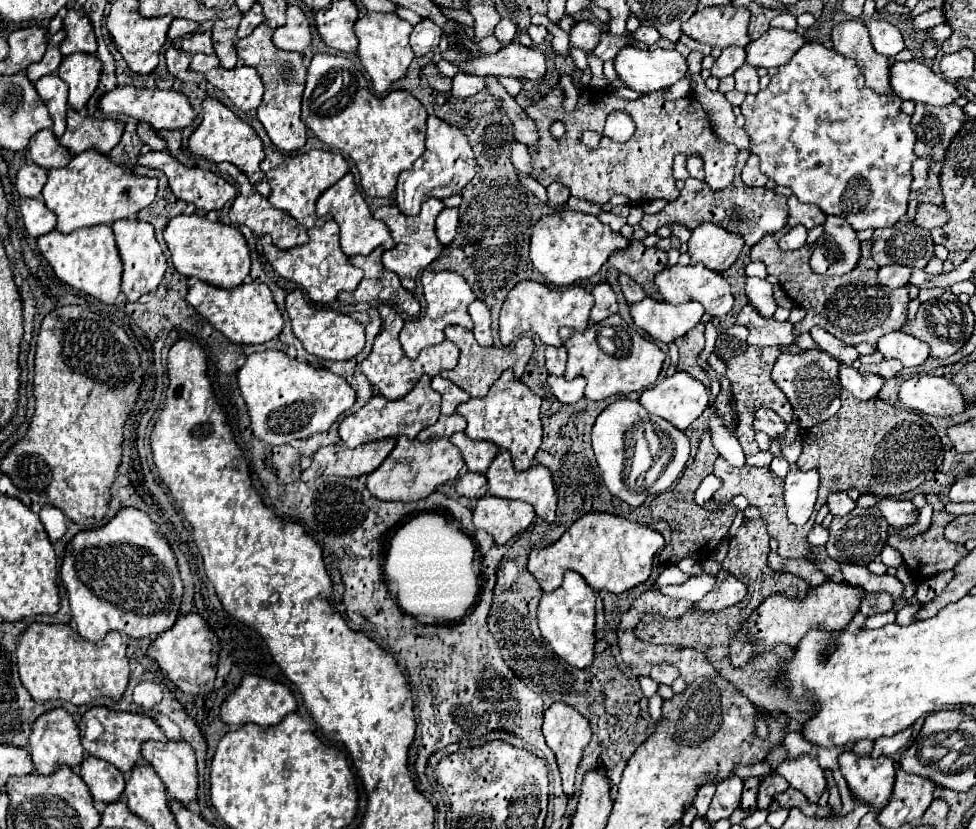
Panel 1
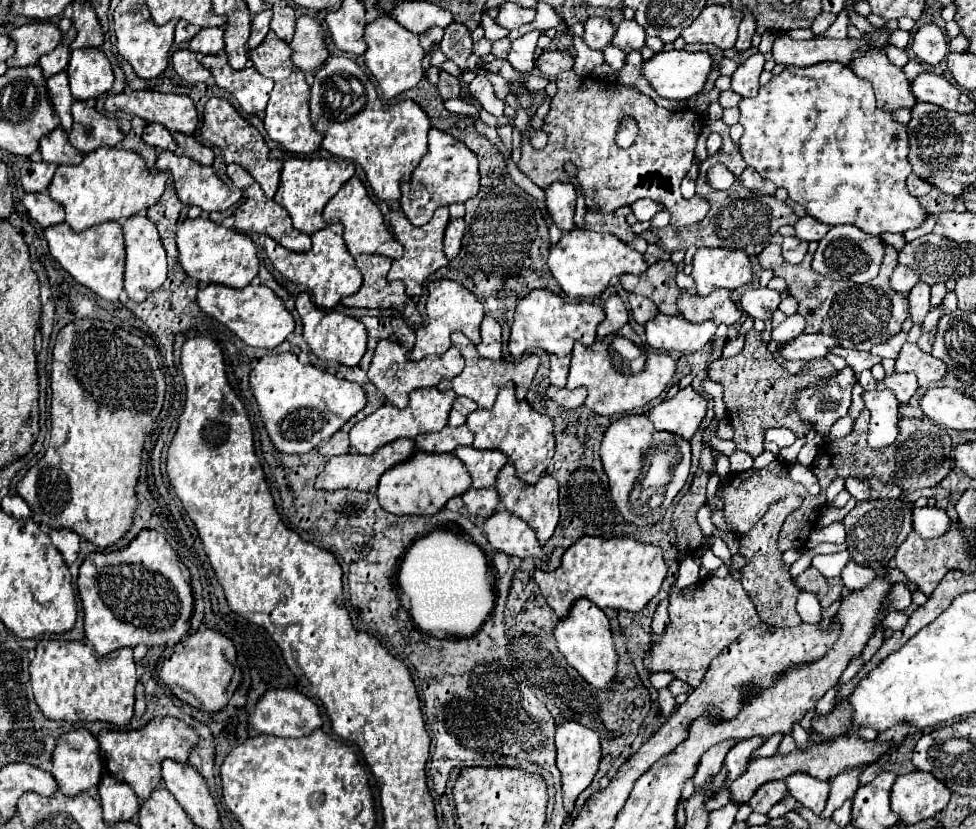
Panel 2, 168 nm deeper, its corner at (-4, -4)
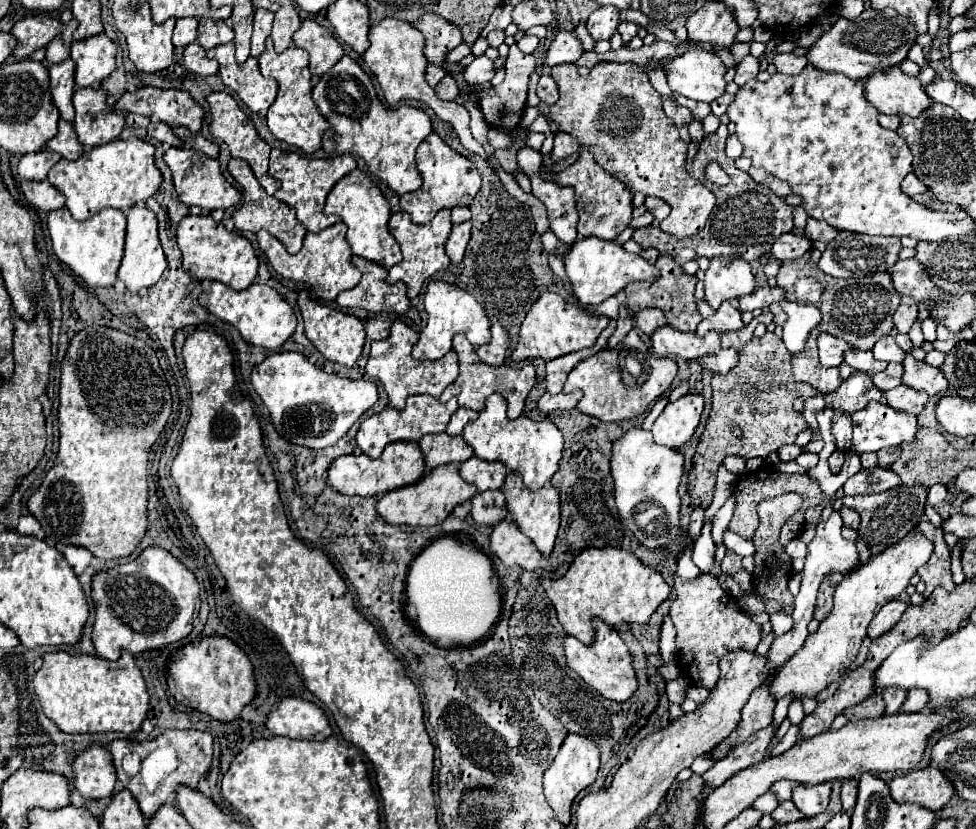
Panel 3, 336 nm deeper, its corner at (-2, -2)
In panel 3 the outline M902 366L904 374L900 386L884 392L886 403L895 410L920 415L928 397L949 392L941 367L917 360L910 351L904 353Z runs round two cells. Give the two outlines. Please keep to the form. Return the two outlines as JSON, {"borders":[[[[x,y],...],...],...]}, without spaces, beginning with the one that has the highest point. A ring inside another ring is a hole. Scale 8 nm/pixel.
{"borders":[[[[910,351],[904,353],[902,366],[904,370],[902,384],[923,390],[928,397],[949,392],[948,380],[943,375],[941,367],[917,360]]],[[[900,384],[891,390],[884,392],[886,403],[895,410],[901,410],[910,414],[920,415],[925,403],[927,403],[928,394],[923,390],[916,390],[906,384]]]]}

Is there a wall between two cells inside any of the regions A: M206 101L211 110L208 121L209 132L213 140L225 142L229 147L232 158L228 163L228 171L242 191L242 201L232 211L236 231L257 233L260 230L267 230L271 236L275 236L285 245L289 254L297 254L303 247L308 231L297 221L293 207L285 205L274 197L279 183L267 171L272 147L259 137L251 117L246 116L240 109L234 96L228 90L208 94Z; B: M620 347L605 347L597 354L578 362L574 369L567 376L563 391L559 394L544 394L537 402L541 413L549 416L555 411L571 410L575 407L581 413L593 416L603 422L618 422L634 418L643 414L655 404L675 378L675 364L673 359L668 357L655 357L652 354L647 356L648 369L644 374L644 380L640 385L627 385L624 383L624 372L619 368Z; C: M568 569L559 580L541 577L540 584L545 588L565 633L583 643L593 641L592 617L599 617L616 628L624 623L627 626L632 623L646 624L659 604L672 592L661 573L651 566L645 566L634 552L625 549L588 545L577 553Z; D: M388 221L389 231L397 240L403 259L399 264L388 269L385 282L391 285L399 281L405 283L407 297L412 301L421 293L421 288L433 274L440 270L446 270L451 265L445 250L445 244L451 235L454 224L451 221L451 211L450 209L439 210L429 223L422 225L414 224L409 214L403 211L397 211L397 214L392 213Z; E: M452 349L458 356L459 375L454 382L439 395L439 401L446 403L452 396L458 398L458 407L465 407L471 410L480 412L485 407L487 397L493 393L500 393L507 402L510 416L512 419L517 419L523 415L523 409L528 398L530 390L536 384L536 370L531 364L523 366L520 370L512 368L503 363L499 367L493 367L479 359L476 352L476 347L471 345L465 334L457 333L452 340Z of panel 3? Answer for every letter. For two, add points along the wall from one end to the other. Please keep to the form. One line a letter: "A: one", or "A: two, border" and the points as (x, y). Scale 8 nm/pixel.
A: two, border (232, 157), (241, 158), (250, 167), (260, 187), (273, 195)
B: two, border (563, 391), (569, 392), (577, 389), (581, 391), (577, 406)
C: one
D: one
E: one

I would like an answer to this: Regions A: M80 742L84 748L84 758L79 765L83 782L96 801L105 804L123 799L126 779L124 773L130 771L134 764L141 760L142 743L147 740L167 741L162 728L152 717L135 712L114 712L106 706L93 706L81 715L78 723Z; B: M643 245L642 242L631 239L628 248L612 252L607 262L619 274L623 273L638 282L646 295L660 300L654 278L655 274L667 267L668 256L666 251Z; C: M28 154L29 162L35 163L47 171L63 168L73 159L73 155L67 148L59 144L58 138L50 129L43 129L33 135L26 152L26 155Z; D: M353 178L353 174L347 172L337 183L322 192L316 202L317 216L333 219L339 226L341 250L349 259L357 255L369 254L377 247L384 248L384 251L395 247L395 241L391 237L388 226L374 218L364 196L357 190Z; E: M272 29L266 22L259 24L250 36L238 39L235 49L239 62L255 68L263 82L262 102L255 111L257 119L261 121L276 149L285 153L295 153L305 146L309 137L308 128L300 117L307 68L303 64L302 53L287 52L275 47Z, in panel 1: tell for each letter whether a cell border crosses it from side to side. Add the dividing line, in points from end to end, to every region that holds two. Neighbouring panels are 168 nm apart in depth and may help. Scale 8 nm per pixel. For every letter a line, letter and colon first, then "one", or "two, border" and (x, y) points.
A: two, border (85, 754), (102, 758), (112, 763), (123, 773)
B: one
C: one
D: one
E: one

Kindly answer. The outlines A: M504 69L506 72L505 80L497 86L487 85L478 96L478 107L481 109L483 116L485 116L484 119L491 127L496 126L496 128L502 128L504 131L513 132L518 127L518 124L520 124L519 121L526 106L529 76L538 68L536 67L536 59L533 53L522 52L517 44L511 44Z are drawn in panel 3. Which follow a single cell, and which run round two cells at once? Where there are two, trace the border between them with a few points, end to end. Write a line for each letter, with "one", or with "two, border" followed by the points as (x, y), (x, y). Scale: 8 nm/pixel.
A: one

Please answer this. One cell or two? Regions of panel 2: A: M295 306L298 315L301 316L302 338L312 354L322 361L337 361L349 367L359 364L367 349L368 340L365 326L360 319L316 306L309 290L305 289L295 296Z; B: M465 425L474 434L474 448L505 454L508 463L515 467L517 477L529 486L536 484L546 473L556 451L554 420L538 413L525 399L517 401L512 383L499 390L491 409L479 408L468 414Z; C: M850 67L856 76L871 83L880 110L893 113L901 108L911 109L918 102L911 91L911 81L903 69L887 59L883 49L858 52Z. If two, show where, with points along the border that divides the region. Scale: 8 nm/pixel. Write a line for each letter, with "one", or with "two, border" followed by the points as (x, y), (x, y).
A: one
B: one
C: one

